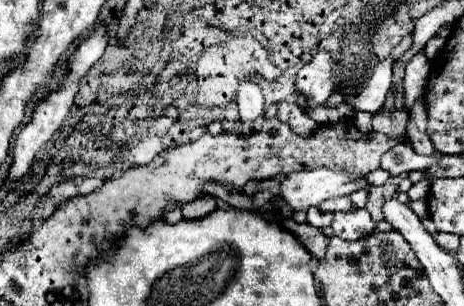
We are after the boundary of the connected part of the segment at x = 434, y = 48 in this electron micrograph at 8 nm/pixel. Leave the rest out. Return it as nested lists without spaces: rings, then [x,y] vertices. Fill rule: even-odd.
[[[433,36],[433,38],[427,42],[427,46],[425,46],[425,54],[431,56],[431,58],[435,58],[435,56],[443,50],[443,46],[445,46],[445,40],[439,38],[439,36]]]

